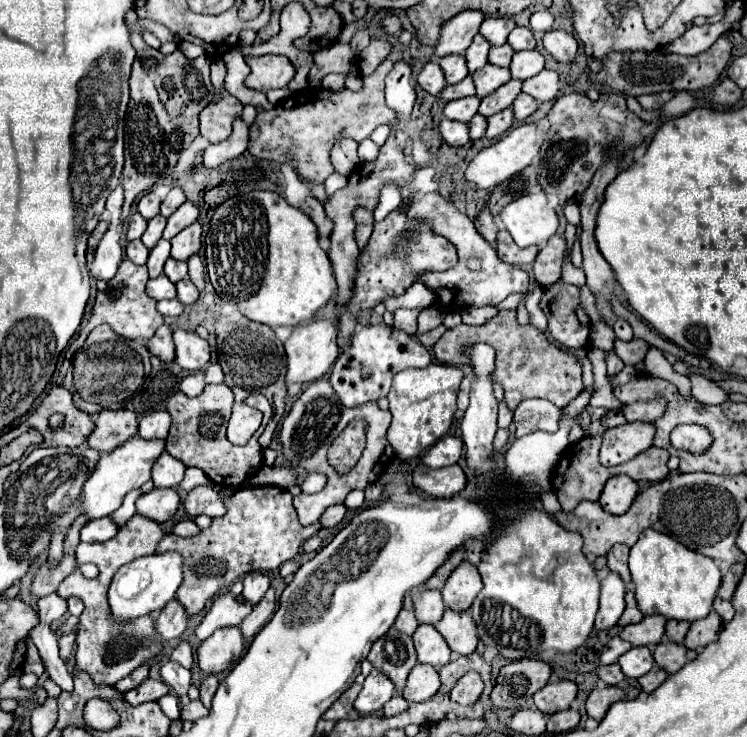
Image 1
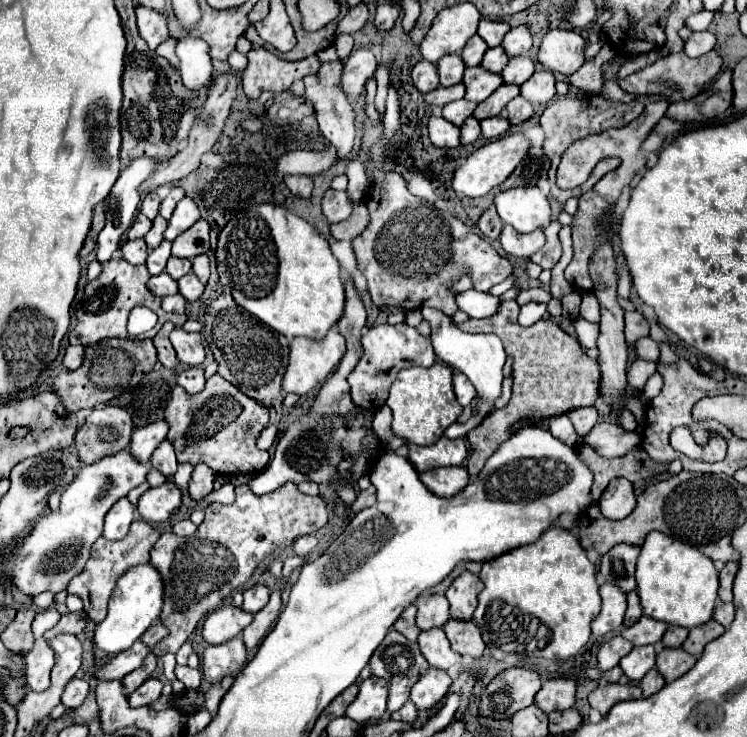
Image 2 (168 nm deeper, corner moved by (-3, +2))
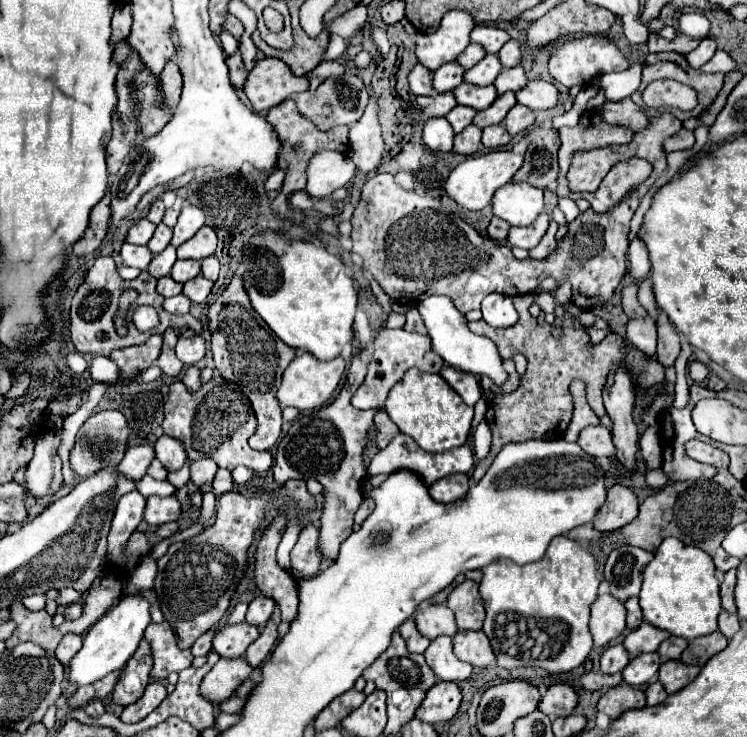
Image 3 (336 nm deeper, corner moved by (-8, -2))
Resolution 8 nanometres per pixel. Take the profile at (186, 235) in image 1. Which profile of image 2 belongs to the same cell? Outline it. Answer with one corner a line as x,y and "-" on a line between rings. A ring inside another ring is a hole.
197,220
191,230
185,230
177,240
173,240
173,256
193,260
195,256
209,250
209,224
207,220

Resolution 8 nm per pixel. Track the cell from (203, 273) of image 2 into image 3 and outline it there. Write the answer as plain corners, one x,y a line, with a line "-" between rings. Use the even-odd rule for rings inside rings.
208,256
202,260
202,276
216,282
218,278
218,258
216,256

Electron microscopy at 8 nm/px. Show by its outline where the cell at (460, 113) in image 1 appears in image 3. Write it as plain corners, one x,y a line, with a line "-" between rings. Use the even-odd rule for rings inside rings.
456,106
454,110
448,112
446,120
452,124
454,132
458,134
458,132
462,132
468,124
472,124
472,118
474,118
474,116
476,116
476,110
474,110
474,108
470,108
470,106

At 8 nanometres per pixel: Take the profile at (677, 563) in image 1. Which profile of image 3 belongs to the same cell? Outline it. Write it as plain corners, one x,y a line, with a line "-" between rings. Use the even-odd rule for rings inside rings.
664,538
656,550
652,562
642,572
642,590
640,590
640,608
644,620
656,628
668,630
674,636
686,640
712,634
718,624
720,606
720,582
716,578
716,566
712,558
696,548
680,542
678,538

